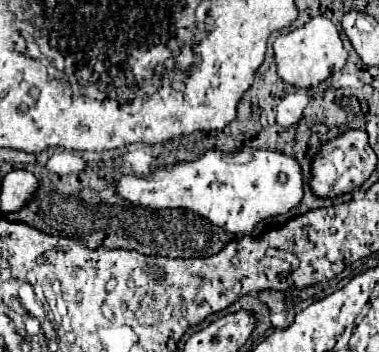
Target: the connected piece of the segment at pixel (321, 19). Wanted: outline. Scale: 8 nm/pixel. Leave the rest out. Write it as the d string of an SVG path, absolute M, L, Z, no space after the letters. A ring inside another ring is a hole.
M315 16L307 24L295 28L293 32L279 34L273 42L277 74L283 82L297 88L311 88L323 82L331 72L341 70L347 62L347 52L343 50L339 30L327 16Z

